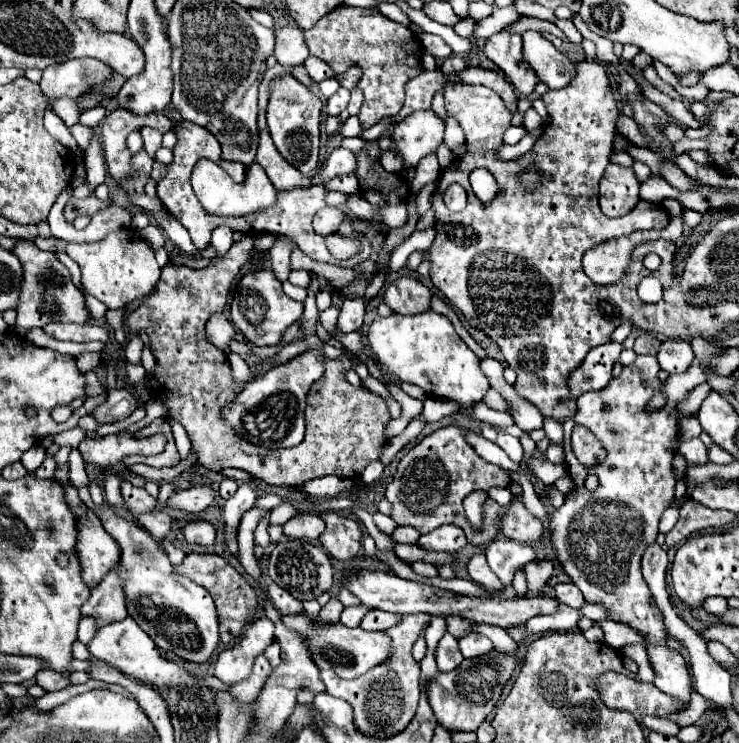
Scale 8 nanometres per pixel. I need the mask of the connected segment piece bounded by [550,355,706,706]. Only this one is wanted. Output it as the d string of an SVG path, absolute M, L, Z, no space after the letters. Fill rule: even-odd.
M638 355L630 366L624 366L622 374L612 377L612 382L606 388L599 391L584 393L578 397L578 414L576 418L571 418L563 423L564 438L563 447L565 453L565 464L568 464L568 472L572 480L576 482L578 490L566 496L564 506L554 510L550 514L550 530L552 530L552 544L556 548L558 560L566 574L572 578L572 582L582 590L586 602L596 602L602 604L614 622L624 622L648 636L648 656L652 662L652 668L656 672L654 686L660 688L664 694L678 698L684 706L690 704L690 694L692 694L692 674L684 662L684 658L678 652L672 652L664 646L668 634L662 626L662 616L658 606L652 600L652 594L640 574L640 558L642 550L646 548L646 542L654 542L658 534L658 520L662 512L668 508L670 500L674 498L674 484L676 478L672 476L672 458L670 454L670 442L678 434L678 420L674 418L674 406L678 400L682 400L694 386L706 382L704 366L694 360L690 370L682 374L672 374L667 380L667 384L662 384L658 380L658 360L651 355ZM654 394L664 394L666 406L660 410L648 410L648 400ZM576 424L586 424L595 436L602 442L602 446L608 450L608 456L602 464L594 468L582 466L572 451L571 434ZM588 474L596 474L600 480L600 486L596 492L582 492L584 478Z

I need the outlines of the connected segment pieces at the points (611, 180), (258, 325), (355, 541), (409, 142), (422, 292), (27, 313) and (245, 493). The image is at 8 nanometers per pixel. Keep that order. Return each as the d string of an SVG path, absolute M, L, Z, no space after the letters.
M608 164L600 182L600 208L608 218L628 214L640 202L640 182L632 168Z
M260 270L246 274L238 282L238 288L232 298L230 320L238 328L238 332L242 332L244 338L254 346L278 346L282 342L286 328L300 320L302 310L302 302L296 302L282 292L282 284L272 270Z
M324 511L319 516L326 522L326 532L320 538L320 544L338 560L356 556L362 540L360 524L339 512Z
M414 112L392 130L392 144L404 160L404 170L414 168L424 156L434 154L444 140L444 122L432 112Z
M398 276L394 278L384 294L382 300L398 314L418 314L428 310L430 304L430 290L412 276Z
M18 240L12 252L22 262L22 286L20 286L20 300L16 306L16 332L24 336L28 328L42 328L48 322L88 322L90 316L84 306L84 292L76 288L70 280L68 268L56 258L54 252L38 250L32 240Z
M252 480L240 482L238 492L226 500L224 504L224 532L226 532L226 544L234 556L238 556L238 544L236 544L236 528L240 524L240 518L246 510L250 510L260 494L260 488Z

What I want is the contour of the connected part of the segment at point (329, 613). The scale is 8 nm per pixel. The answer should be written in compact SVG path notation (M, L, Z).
M330 598L330 602L320 610L320 614L316 616L316 622L322 626L330 626L330 624L338 624L340 622L340 612L344 610L344 606L340 604L338 598Z

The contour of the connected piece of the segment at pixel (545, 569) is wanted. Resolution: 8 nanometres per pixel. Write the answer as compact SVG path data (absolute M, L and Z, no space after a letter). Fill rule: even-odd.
M540 560L540 562L530 562L530 566L524 566L526 582L528 582L528 592L530 594L542 594L542 590L548 584L548 578L552 576L554 566L550 560Z

